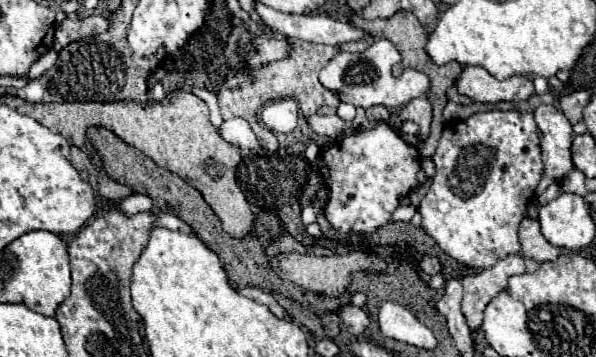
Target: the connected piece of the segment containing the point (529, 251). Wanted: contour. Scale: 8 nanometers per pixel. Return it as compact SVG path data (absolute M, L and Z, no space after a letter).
M524 217L518 229L518 237L520 237L520 245L522 245L522 255L534 261L554 261L562 249L550 245L544 235L540 233L540 225L536 219L528 219Z

